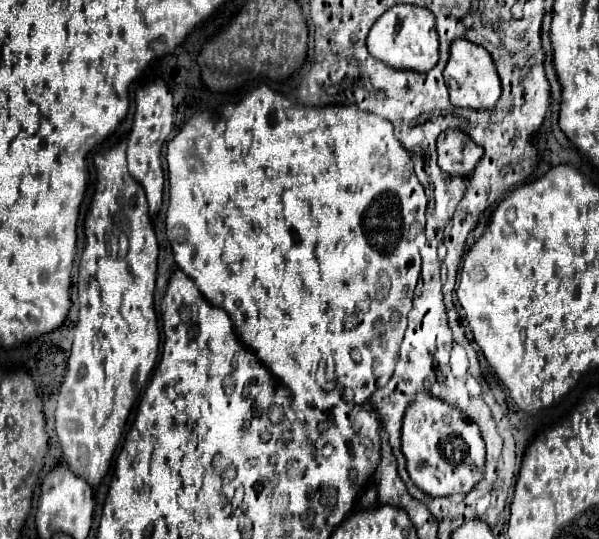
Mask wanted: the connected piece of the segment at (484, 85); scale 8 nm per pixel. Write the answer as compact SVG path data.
M458 38L450 44L450 58L444 68L444 80L448 80L450 100L460 108L494 108L500 98L500 78L496 74L492 56L478 44Z

